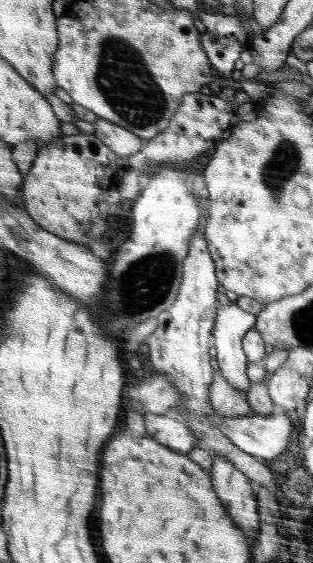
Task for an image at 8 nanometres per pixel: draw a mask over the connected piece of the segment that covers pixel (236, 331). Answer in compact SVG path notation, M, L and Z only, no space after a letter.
M236 301L219 305L219 316L215 325L215 355L228 382L243 392L249 392L253 386L248 378L250 361L244 341L257 325L258 319L258 314L246 312Z

